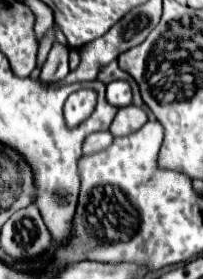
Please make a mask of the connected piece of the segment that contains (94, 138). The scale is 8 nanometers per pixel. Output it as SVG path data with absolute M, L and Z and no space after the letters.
M101 131L101 133L93 133L87 137L85 145L83 145L83 155L91 155L91 153L97 153L97 151L103 151L111 145L113 137L109 131Z

